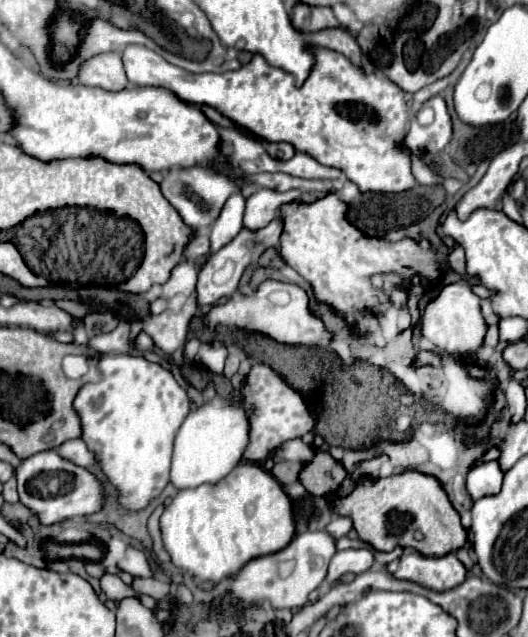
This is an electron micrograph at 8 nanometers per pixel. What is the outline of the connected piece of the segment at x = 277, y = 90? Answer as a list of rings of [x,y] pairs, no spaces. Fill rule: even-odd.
[[[131,45],[123,51],[125,71],[131,85],[135,87],[163,87],[185,103],[215,107],[233,123],[265,141],[287,141],[297,151],[305,151],[315,157],[319,163],[341,169],[361,191],[403,193],[413,189],[417,181],[411,173],[409,153],[405,151],[405,147],[397,145],[407,123],[407,103],[403,89],[391,83],[385,75],[379,75],[375,71],[369,73],[351,65],[351,61],[337,51],[319,51],[315,59],[315,71],[311,71],[307,83],[303,87],[295,87],[295,79],[291,79],[291,75],[271,67],[265,59],[259,59],[259,55],[253,55],[251,63],[243,65],[237,71],[189,73],[177,65],[171,65],[159,53],[143,45]]]

